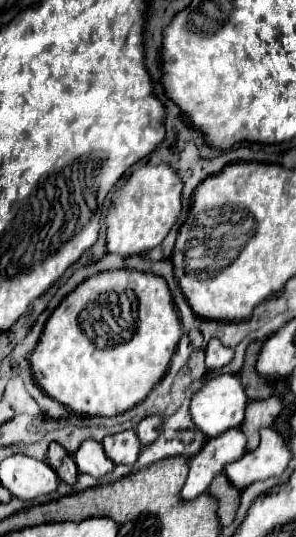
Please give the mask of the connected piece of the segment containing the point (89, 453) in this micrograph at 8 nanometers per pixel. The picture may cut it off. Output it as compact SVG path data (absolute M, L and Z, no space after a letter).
M85 440L73 454L73 460L77 464L79 474L89 474L93 478L105 476L115 468L115 464L111 464L111 460L105 456L103 446L95 440Z

